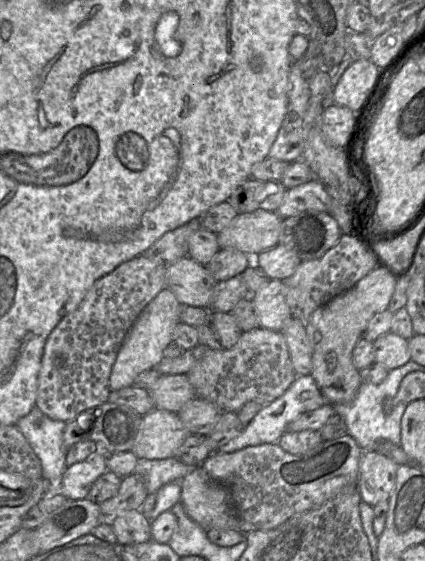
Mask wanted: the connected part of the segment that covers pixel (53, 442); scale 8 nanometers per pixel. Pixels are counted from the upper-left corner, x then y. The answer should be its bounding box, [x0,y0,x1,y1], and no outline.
[16,406,68,492]

